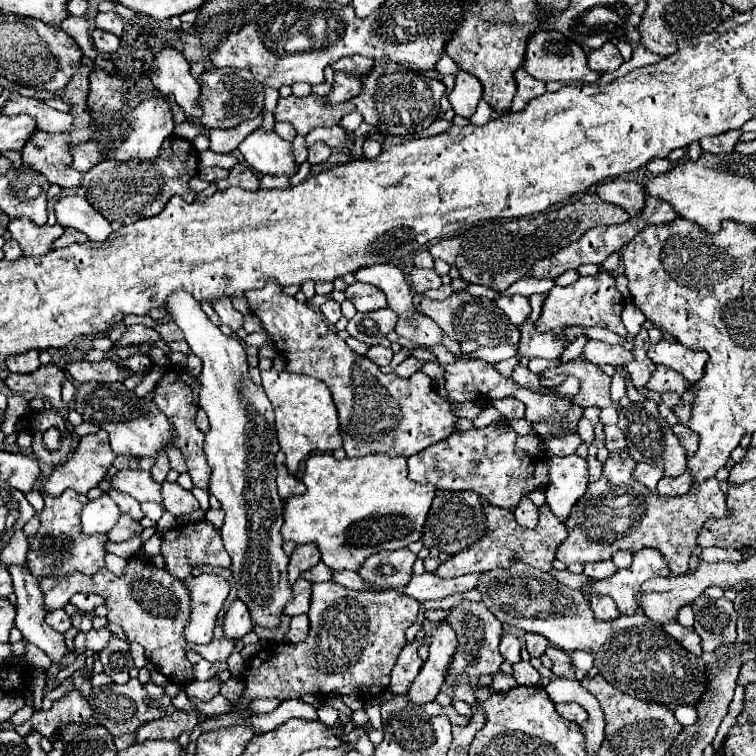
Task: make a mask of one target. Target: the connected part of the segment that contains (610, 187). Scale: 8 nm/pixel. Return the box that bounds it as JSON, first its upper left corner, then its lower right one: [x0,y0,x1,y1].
[598,178,646,218]

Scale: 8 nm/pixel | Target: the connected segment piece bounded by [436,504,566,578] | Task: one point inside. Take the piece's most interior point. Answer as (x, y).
(506, 542)

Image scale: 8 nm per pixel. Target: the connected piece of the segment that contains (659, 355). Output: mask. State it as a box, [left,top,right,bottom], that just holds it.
[648,340,708,384]

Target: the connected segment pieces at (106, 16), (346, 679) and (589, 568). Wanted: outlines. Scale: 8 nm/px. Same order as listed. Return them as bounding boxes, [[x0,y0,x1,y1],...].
[[94,12,124,36],[230,582,420,720],[584,560,616,580]]

